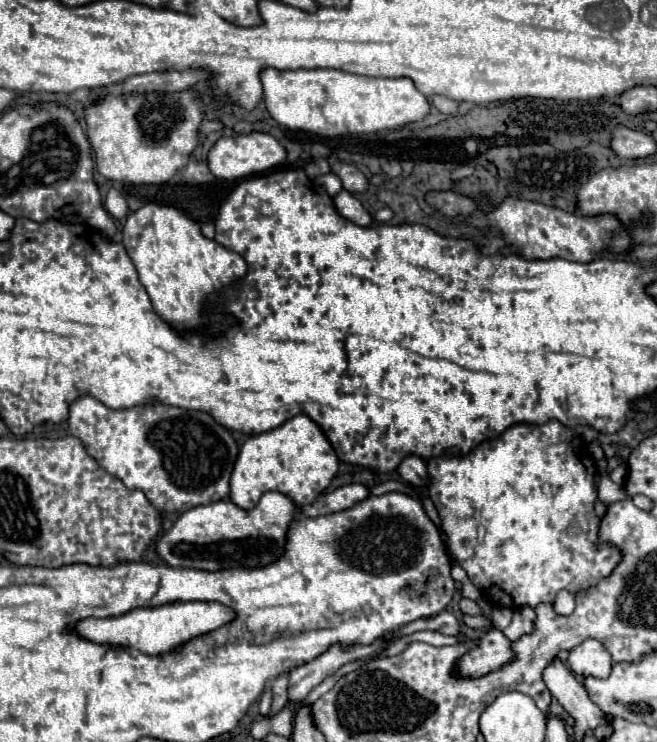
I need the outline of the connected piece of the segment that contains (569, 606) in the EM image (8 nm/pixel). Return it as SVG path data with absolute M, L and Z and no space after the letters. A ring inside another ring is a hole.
M561 590L555 598L555 612L557 614L571 614L575 610L575 596L569 590Z

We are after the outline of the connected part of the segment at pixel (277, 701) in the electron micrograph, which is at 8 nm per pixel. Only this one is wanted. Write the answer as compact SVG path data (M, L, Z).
M283 672L281 676L277 676L277 678L271 682L271 686L273 686L271 716L275 716L275 714L283 708L283 704L287 702L287 686L289 686L289 676L287 676L287 672Z

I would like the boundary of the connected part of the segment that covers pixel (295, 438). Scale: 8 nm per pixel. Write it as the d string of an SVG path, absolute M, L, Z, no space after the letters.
M297 414L291 420L283 422L281 426L277 426L277 428L273 428L269 432L251 436L251 438L245 440L245 444L241 446L241 450L237 454L233 472L231 472L231 482L229 482L231 484L231 492L229 492L229 498L239 508L249 510L249 508L255 508L257 506L257 500L265 492L275 490L275 492L281 492L281 494L289 496L295 504L307 506L307 504L315 502L315 498L329 486L329 482L337 474L337 470L339 470L339 460L337 460L337 456L335 456L329 440L321 432L321 428L309 416Z

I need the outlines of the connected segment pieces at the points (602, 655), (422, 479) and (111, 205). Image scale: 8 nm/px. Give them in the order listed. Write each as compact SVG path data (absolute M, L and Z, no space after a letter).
M593 638L577 644L577 648L571 648L567 662L577 676L597 676L597 678L607 678L613 666L613 660L605 650L605 646Z
M407 456L401 466L399 466L399 474L403 476L403 480L407 480L413 486L429 486L429 474L427 474L427 466L421 458L417 456Z
M111 188L109 194L107 194L107 200L105 200L105 210L115 218L127 216L127 200L125 200L125 196L119 190Z

